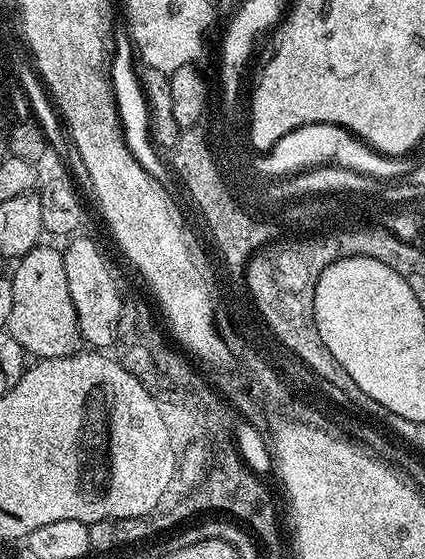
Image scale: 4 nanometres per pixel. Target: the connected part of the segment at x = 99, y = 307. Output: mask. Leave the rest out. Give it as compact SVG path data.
M75 235L62 250L65 263L65 283L69 283L69 295L73 295L73 307L77 311L79 335L92 350L107 351L115 344L117 319L121 313L123 294L121 285L111 274L108 258L103 250L96 251L95 243L84 235Z

